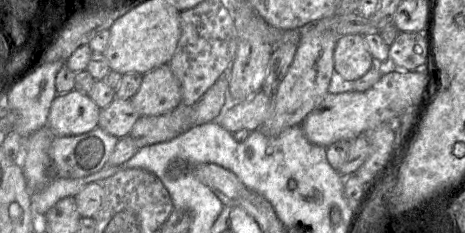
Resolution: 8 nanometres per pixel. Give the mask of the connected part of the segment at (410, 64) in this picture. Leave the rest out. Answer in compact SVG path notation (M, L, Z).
M400 32L390 45L389 59L399 68L424 70L426 36L421 32Z

